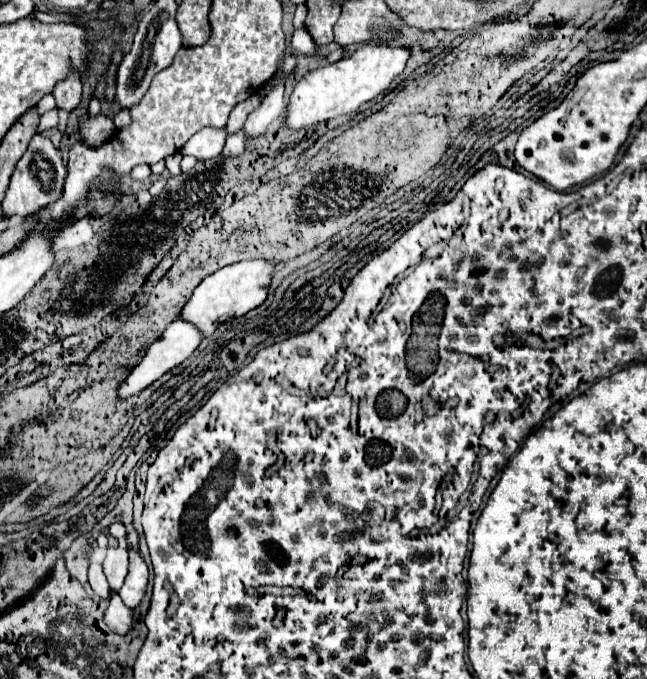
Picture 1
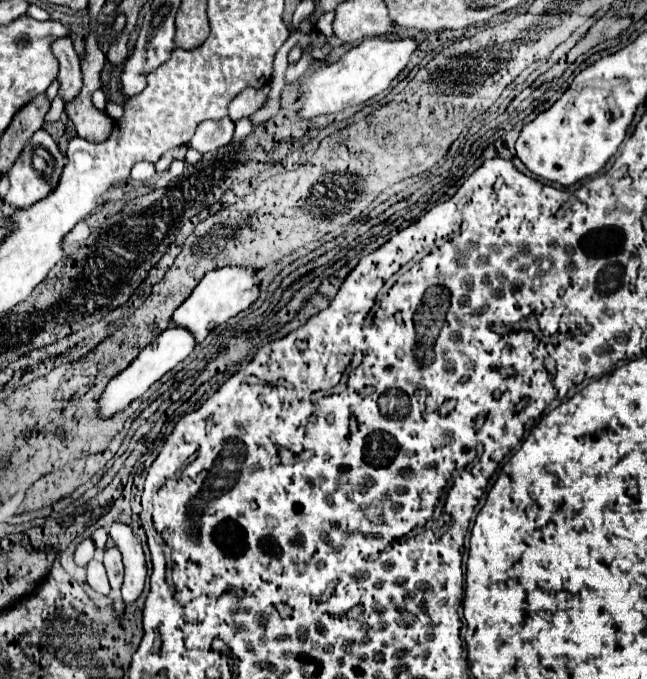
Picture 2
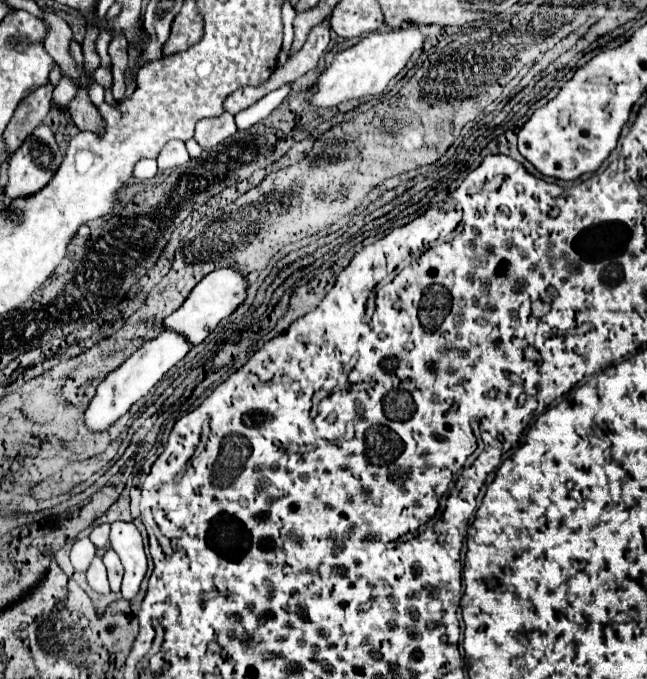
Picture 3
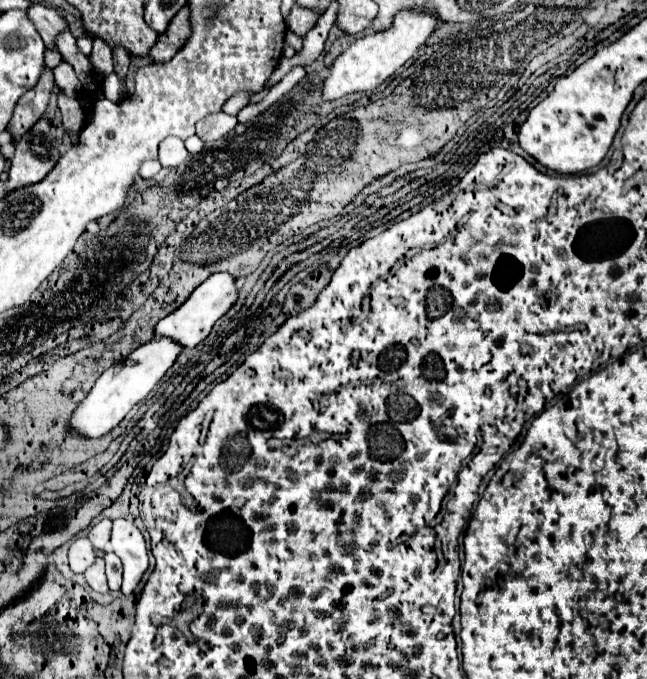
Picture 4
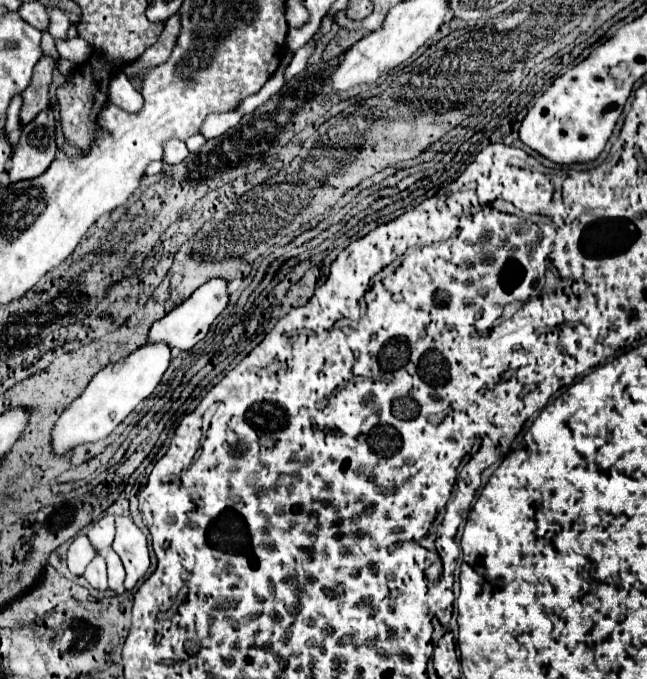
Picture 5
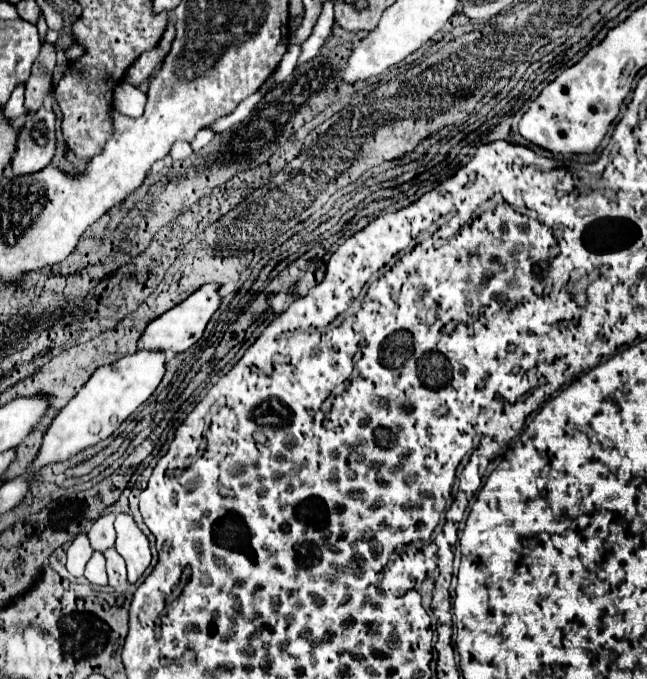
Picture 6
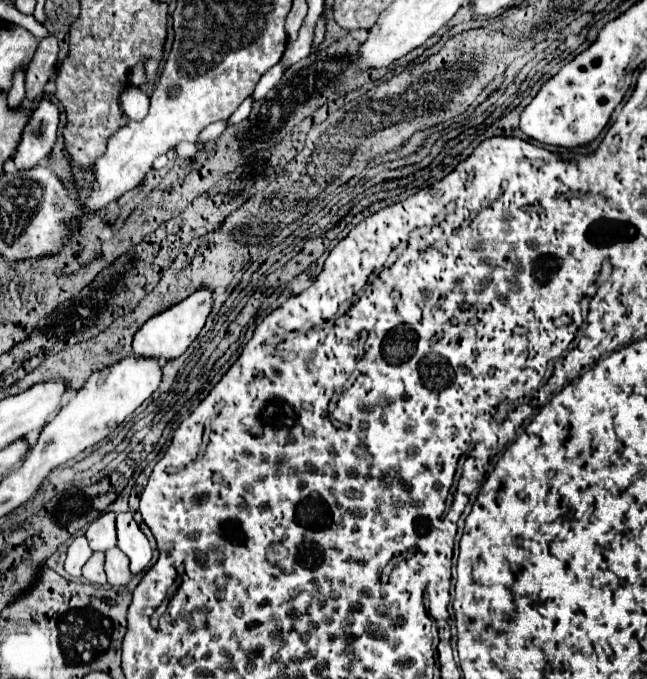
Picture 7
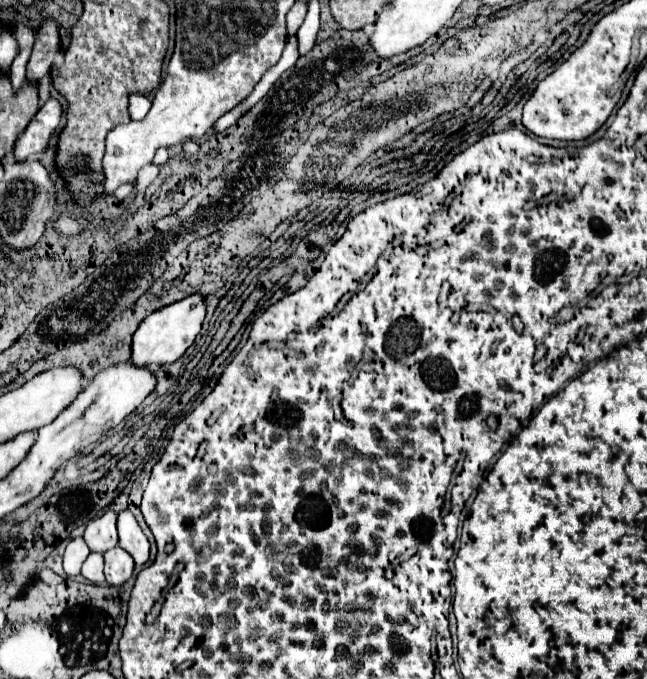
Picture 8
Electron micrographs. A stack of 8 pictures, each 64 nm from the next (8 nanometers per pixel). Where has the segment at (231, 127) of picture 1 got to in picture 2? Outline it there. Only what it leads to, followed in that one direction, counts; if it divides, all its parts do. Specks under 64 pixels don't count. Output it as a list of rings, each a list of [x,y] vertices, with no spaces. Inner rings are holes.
[[[270,82],[262,88],[244,88],[238,96],[232,98],[232,102],[228,104],[228,114],[230,118],[236,122],[242,116],[250,116],[252,112],[256,112],[262,102],[266,100],[266,96],[270,94]]]

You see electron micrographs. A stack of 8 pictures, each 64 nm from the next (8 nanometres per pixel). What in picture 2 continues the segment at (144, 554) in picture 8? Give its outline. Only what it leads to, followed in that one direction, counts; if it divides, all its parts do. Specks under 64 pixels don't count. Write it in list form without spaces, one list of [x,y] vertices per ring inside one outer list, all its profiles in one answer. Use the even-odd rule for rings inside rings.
[[[120,522],[112,524],[110,536],[112,536],[116,548],[122,552],[122,562],[124,562],[124,568],[126,568],[124,584],[122,584],[122,598],[124,598],[126,604],[130,604],[142,594],[144,580],[146,580],[146,574],[148,574],[142,544],[136,538],[132,526],[128,526],[128,524],[120,524]]]

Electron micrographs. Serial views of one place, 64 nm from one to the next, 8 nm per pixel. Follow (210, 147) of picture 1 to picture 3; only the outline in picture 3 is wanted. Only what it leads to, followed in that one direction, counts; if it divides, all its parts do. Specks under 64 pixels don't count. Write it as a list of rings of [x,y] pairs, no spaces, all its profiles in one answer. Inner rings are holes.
[[[224,112],[218,118],[204,118],[196,124],[194,138],[202,148],[210,148],[220,144],[222,140],[230,138],[236,132],[236,122],[232,120],[232,114]]]

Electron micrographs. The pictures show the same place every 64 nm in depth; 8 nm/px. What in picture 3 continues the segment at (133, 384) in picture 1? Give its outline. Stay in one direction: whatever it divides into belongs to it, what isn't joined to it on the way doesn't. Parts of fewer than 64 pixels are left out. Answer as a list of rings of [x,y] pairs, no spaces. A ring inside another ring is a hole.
[[[162,330],[158,338],[144,342],[142,348],[138,348],[122,366],[118,366],[116,370],[112,370],[96,388],[94,398],[90,400],[86,412],[84,412],[84,424],[90,432],[104,432],[108,430],[118,418],[122,418],[127,413],[132,404],[136,404],[140,398],[144,398],[148,394],[148,390],[178,362],[186,356],[186,352],[190,350],[188,340],[184,340],[184,336],[174,334],[174,332],[166,332]]]

